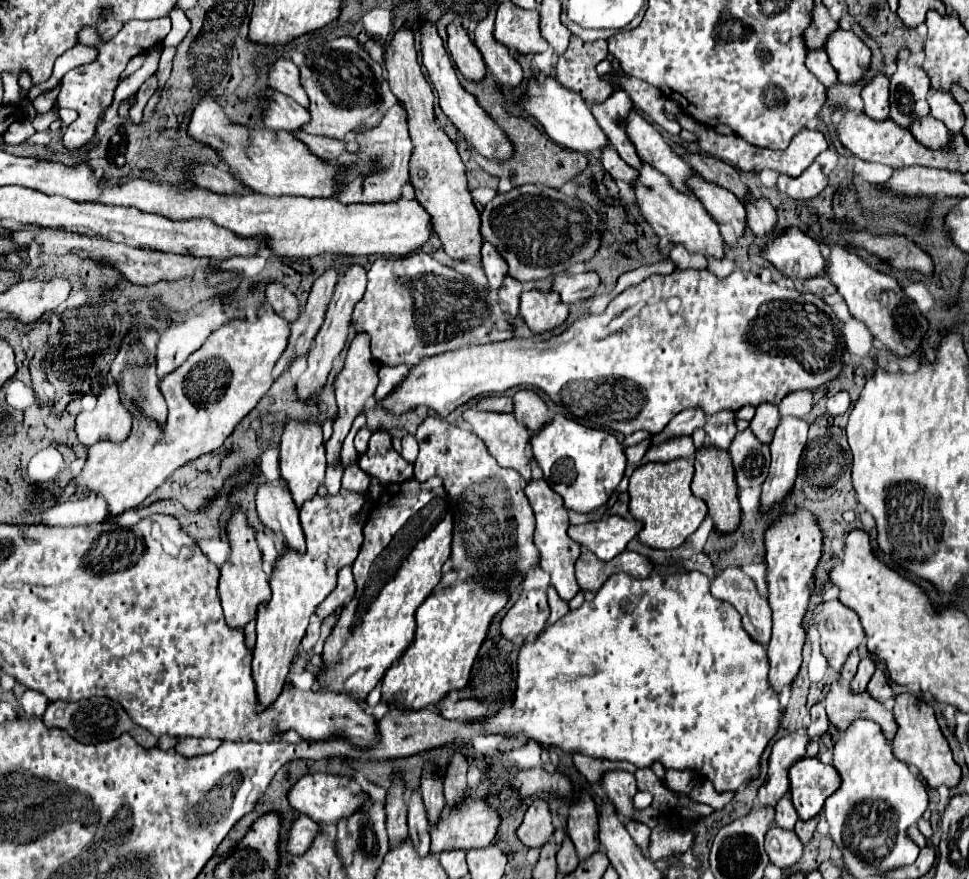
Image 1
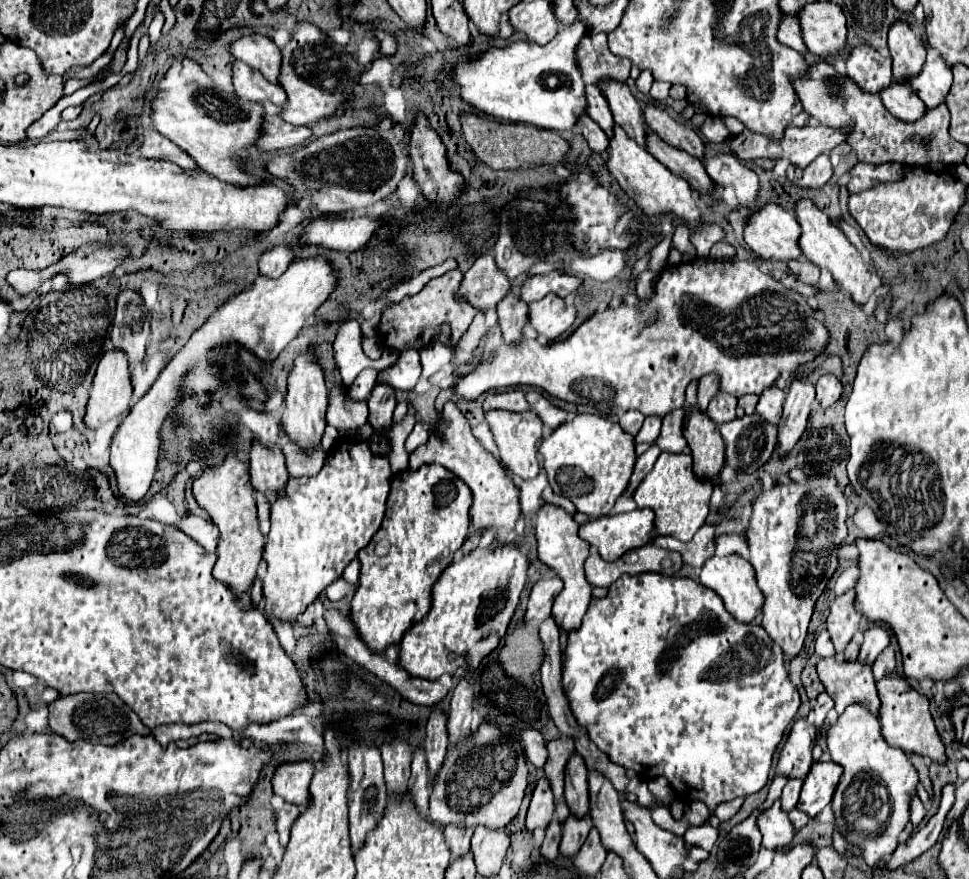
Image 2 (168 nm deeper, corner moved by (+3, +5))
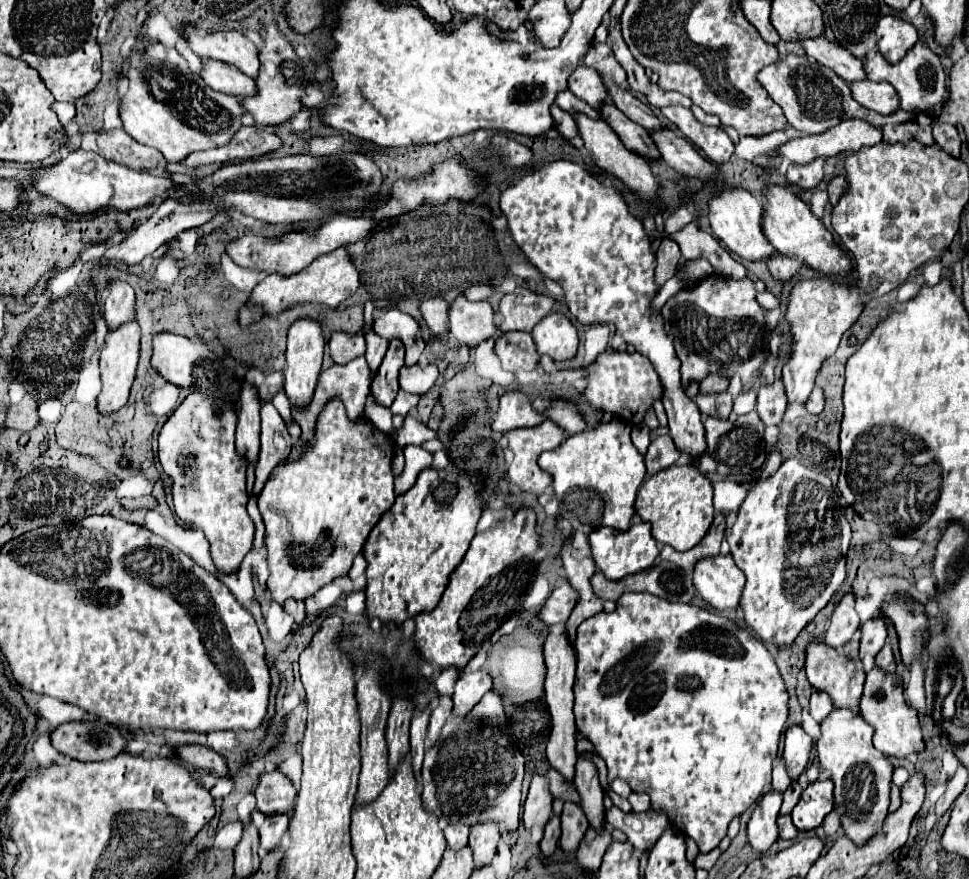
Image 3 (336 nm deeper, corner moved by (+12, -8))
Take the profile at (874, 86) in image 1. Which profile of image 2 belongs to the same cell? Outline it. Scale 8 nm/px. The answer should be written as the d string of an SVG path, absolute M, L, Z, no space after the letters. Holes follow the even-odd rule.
M858 45L846 49L846 73L852 81L858 81L868 93L878 93L892 81L892 61L882 57L870 45Z

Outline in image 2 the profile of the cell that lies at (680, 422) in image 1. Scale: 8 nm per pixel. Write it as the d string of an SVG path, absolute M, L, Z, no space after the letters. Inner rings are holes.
M710 373L710 375L704 375L700 379L700 385L698 385L698 407L704 411L706 405L710 403L710 399L718 393L718 387L720 387L720 379L718 375Z

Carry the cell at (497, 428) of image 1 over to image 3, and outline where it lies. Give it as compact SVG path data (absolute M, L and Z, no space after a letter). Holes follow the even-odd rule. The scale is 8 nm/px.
M545 420L545 422L541 422L541 426L535 426L535 428L511 430L505 434L505 438L509 442L507 448L513 452L513 462L507 468L507 478L509 478L511 486L517 486L521 492L529 492L529 494L539 496L551 484L551 476L537 466L537 458L541 452L557 448L567 438L567 434L561 432L559 426L555 426L551 420Z

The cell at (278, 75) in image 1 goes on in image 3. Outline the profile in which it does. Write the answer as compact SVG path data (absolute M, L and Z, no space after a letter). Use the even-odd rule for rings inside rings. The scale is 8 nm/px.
M187 28L185 36L189 40L191 50L197 56L221 60L225 64L231 64L231 66L239 68L249 78L257 78L257 70L259 70L257 54L259 54L259 50L241 32L221 30L217 34L199 36L195 28Z

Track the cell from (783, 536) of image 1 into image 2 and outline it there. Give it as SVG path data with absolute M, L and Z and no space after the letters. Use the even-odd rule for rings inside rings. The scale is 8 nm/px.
M806 475L806 483L776 483L754 501L746 541L764 595L760 625L786 655L794 657L802 649L814 603L838 569L836 547L846 541L846 519L848 503L832 475Z

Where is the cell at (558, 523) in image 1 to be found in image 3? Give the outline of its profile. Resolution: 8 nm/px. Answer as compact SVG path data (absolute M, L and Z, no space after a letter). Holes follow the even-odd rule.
M567 630L563 634L551 634L545 638L543 644L545 664L547 664L547 680L545 680L545 700L551 712L551 734L547 742L547 760L549 766L555 768L565 780L575 778L575 764L577 764L577 750L575 750L575 716L573 716L573 682L575 682L575 648L567 636Z

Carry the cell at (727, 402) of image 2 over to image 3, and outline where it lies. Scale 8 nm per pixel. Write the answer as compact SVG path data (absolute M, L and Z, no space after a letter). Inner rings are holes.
M723 392L723 394L699 394L695 398L695 404L699 406L701 414L705 416L711 416L711 418L721 418L721 420L727 420L727 416L731 414L731 406L733 406L733 398L731 394Z

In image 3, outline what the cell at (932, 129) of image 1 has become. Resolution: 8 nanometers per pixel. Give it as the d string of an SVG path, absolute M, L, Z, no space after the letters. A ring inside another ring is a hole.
M871 80L853 82L851 92L861 106L877 114L893 114L899 110L897 90L889 82L871 82Z

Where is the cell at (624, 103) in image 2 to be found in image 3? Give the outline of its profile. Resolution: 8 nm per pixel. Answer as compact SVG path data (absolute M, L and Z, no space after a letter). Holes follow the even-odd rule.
M583 64L571 74L569 90L577 98L589 102L589 106L593 106L593 110L597 112L601 112L601 106L605 106L605 102L609 102L609 92L605 90L601 76Z

